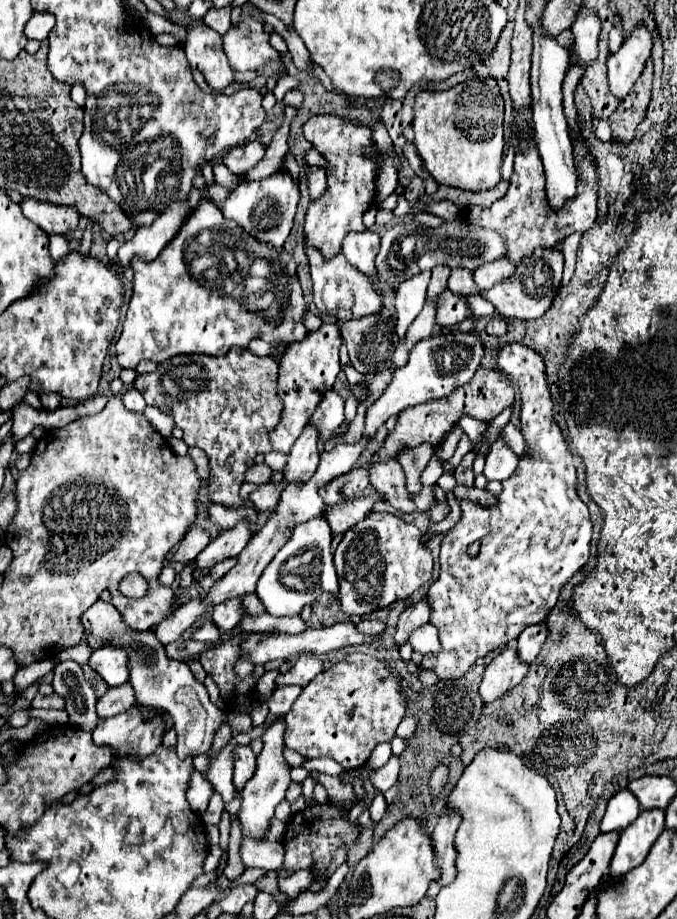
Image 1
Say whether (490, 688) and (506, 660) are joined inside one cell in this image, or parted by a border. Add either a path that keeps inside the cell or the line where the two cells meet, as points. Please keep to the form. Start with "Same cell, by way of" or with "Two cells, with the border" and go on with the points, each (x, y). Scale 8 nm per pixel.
Same cell, by way of (498, 674)

